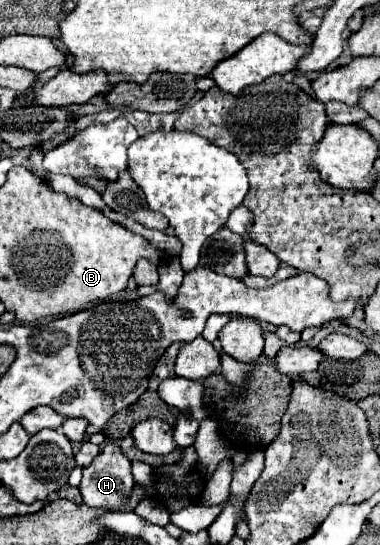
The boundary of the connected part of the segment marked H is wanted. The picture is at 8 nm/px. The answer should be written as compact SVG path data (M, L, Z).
M108 441L100 455L84 467L84 477L80 483L82 499L88 507L116 509L126 505L132 489L134 479L130 461L116 443Z

